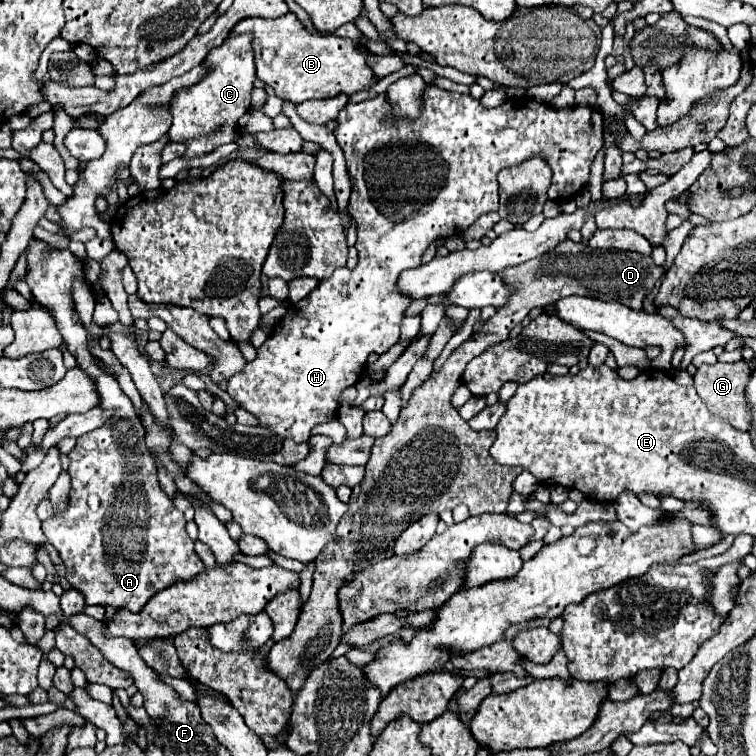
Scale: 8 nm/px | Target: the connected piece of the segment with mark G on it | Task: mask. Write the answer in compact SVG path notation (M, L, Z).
M738 360L732 364L712 364L712 366L700 366L694 374L694 386L698 396L704 400L704 404L710 408L712 414L724 418L730 426L738 430L750 430L750 414L746 414L746 398L744 398L744 386L746 386L746 362Z

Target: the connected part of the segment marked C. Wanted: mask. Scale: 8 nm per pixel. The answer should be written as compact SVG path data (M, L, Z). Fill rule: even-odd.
M250 36L226 38L224 44L208 52L202 66L206 66L206 76L198 84L174 92L174 98L168 104L172 116L168 138L170 142L186 146L186 152L182 154L186 160L210 154L218 146L236 140L236 134L240 132L238 120L250 110L250 92L256 80Z

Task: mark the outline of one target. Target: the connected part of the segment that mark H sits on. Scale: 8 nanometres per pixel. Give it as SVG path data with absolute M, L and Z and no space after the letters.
M428 86L426 94L424 94L424 112L422 118L410 122L410 120L402 120L390 124L382 124L382 118L388 118L390 114L390 104L386 102L384 94L378 94L372 100L360 102L360 104L346 104L340 114L338 114L338 128L334 132L340 148L344 150L346 156L346 166L348 166L348 174L352 180L352 196L348 202L348 212L350 216L356 220L358 226L358 240L356 240L356 250L358 250L358 266L354 270L346 267L336 269L330 278L322 280L312 294L308 294L306 298L302 298L300 302L292 304L288 308L288 314L278 322L278 326L274 328L274 332L268 336L268 340L258 348L258 356L254 362L246 364L246 370L242 370L242 374L236 374L228 380L228 394L250 414L254 414L258 418L258 424L272 430L274 434L282 436L282 438L290 438L294 442L306 442L310 438L310 432L314 426L330 422L338 416L338 408L340 408L340 394L358 382L364 366L366 366L366 358L370 352L386 352L390 346L394 346L398 342L400 336L400 320L404 318L404 310L410 306L412 300L408 300L406 296L398 296L396 292L396 278L402 270L406 268L418 268L420 266L420 258L426 252L426 248L436 240L436 238L450 238L458 232L464 232L468 226L472 226L482 214L486 212L498 211L499 208L499 186L497 181L498 172L504 168L512 168L518 166L522 162L526 162L528 158L534 156L542 156L548 166L552 168L552 184L548 188L548 198L550 200L572 200L582 188L588 186L588 176L590 176L590 166L598 154L598 150L604 146L604 118L600 116L600 110L596 108L586 108L586 106L570 106L570 108L552 108L550 104L544 102L536 102L532 98L508 98L502 106L498 108L484 108L478 100L474 100L470 94L458 94L458 92L448 92L436 86Z

